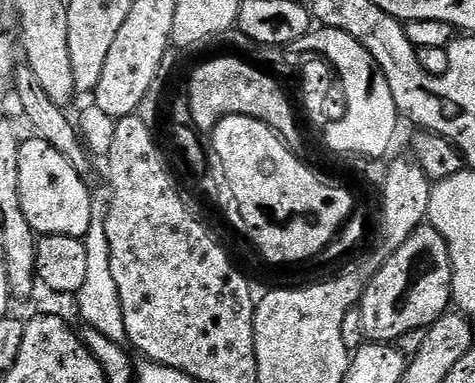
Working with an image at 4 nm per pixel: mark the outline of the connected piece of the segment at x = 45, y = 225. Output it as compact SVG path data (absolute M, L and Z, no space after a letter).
M38 138L24 139L20 146L19 197L21 210L29 218L29 226L40 237L68 236L83 240L91 225L91 192L84 173L73 170L69 158L49 142Z

